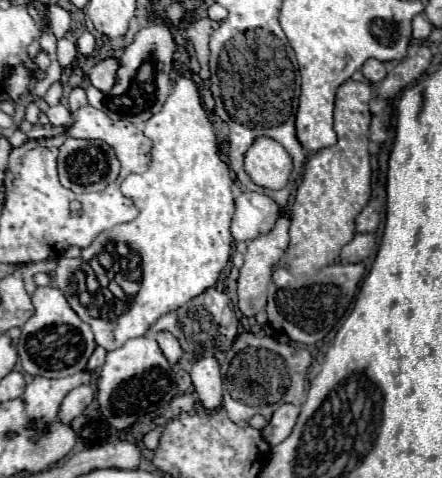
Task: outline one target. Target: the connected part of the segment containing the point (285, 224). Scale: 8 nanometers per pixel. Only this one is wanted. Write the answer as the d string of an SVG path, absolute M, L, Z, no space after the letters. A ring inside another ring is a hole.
M279 218L275 228L255 240L247 242L247 252L245 252L245 264L241 268L239 280L237 280L237 294L239 294L239 310L243 312L243 316L255 316L259 310L265 308L267 302L267 284L271 280L271 272L273 266L281 260L283 252L289 246L289 220L287 218Z

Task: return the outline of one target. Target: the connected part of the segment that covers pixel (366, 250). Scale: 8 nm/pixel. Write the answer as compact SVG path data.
M355 234L355 238L341 250L341 262L361 262L375 248L373 234Z

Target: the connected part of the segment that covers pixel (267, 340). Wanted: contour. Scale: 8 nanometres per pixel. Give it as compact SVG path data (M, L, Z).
M243 332L235 338L233 346L227 350L225 354L225 362L223 362L223 386L227 390L227 394L223 394L223 408L227 410L229 418L233 422L241 422L241 420L249 420L255 414L263 414L267 420L271 418L271 414L281 406L281 404L303 404L305 400L305 390L303 390L303 382L305 382L305 372L311 364L311 354L305 348L297 348L291 344L281 344L271 336L255 336L251 332Z

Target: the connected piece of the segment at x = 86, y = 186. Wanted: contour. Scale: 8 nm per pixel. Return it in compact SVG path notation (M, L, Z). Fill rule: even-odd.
M67 138L63 146L59 148L59 158L57 158L57 170L59 170L59 180L65 188L73 190L75 194L85 194L85 192L99 192L111 182L117 180L119 176L119 160L113 152L113 148L103 142L103 140L77 140L77 138Z

